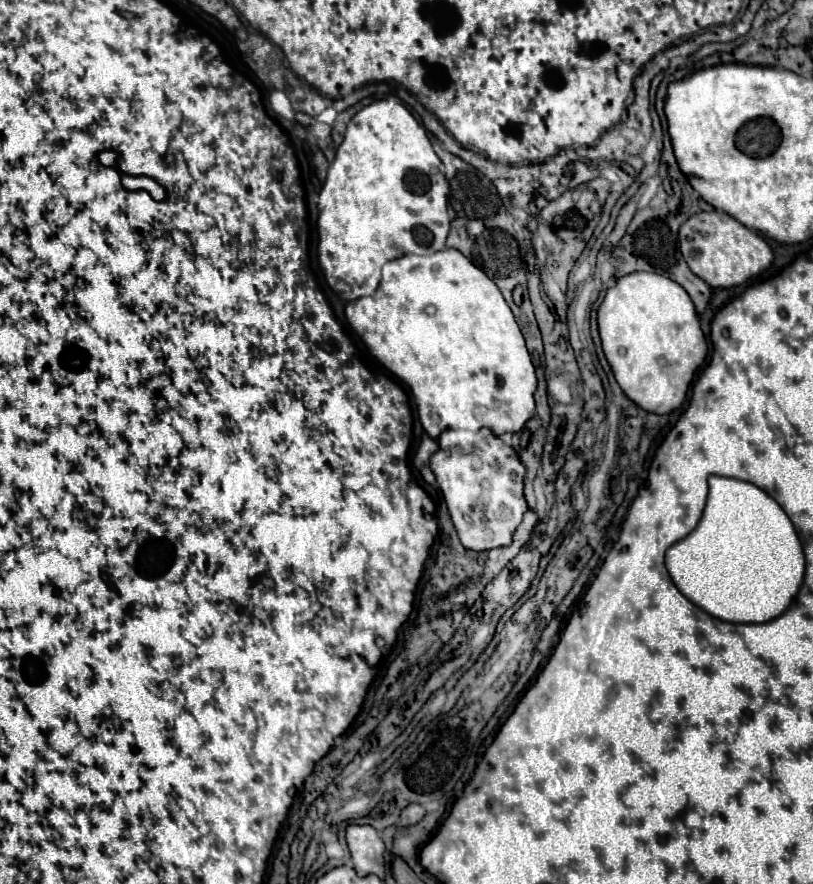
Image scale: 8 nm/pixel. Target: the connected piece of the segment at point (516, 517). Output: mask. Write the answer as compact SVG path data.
M482 427L478 433L464 429L446 429L438 437L440 449L430 457L430 469L436 475L446 499L452 523L460 543L472 551L498 549L512 543L512 535L528 511L524 497L526 465L502 437Z

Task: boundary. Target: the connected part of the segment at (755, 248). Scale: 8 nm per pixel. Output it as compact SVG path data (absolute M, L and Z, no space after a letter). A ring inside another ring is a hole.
M724 211L696 213L680 227L680 251L688 267L710 287L734 287L768 269L774 255L770 245L752 229Z

